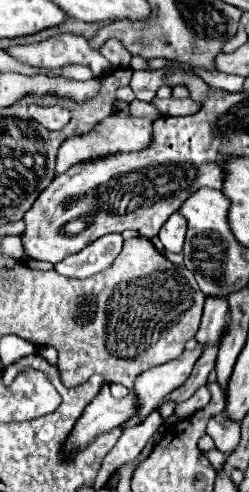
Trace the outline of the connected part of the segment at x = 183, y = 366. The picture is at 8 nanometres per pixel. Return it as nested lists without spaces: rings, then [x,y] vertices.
[[[197,344],[197,348],[193,352],[183,352],[179,358],[151,368],[149,372],[143,372],[141,378],[137,378],[135,382],[135,392],[137,392],[137,400],[139,400],[139,412],[135,416],[135,420],[129,420],[123,428],[131,428],[135,426],[143,416],[147,416],[151,410],[157,408],[157,404],[175,388],[179,388],[191,374],[195,362],[199,360],[203,352],[203,346]]]

